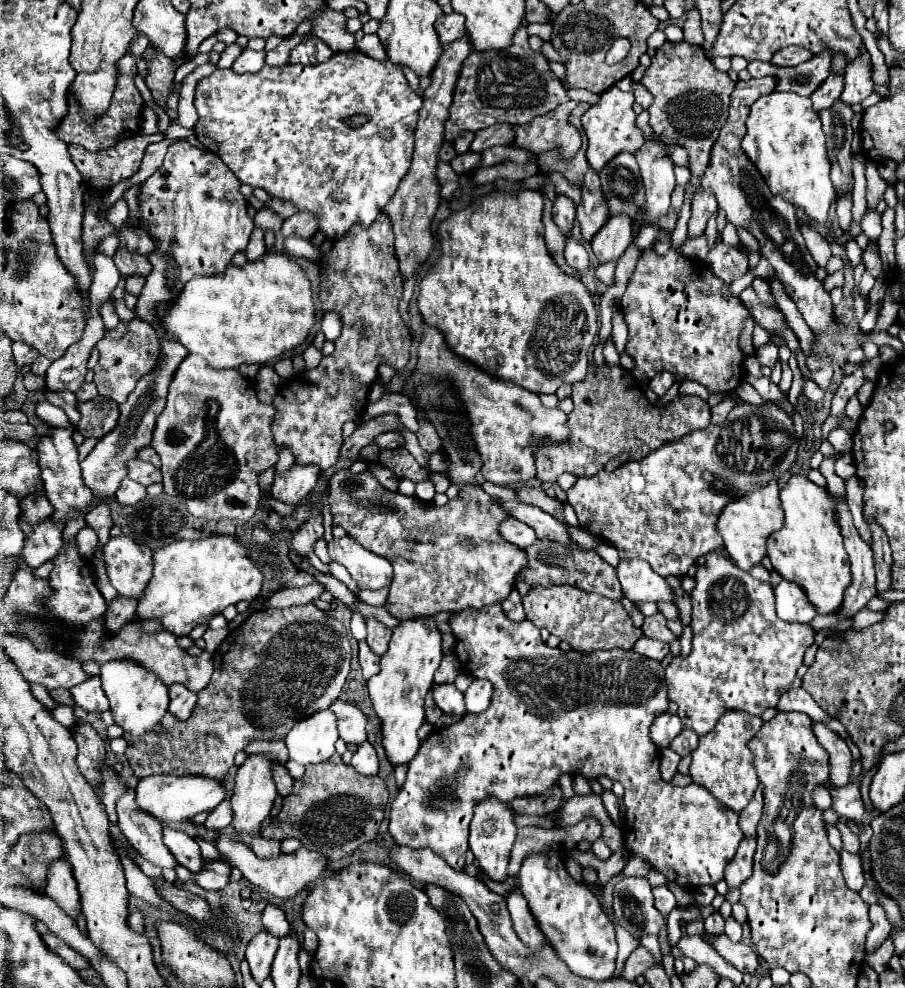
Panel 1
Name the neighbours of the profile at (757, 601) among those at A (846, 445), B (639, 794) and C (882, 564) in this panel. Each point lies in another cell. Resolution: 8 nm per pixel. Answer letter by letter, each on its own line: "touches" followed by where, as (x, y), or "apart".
A: apart
B: touches (666, 685)
C: apart

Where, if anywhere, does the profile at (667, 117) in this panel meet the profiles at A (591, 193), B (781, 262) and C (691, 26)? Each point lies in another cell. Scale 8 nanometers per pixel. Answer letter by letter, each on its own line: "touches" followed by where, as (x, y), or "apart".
A: apart
B: touches (718, 135)
C: touches (692, 44)

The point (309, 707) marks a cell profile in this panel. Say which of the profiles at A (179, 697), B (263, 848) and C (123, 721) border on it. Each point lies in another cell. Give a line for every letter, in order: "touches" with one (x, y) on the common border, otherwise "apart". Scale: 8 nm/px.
A: touches (190, 713)
B: apart
C: touches (146, 733)

